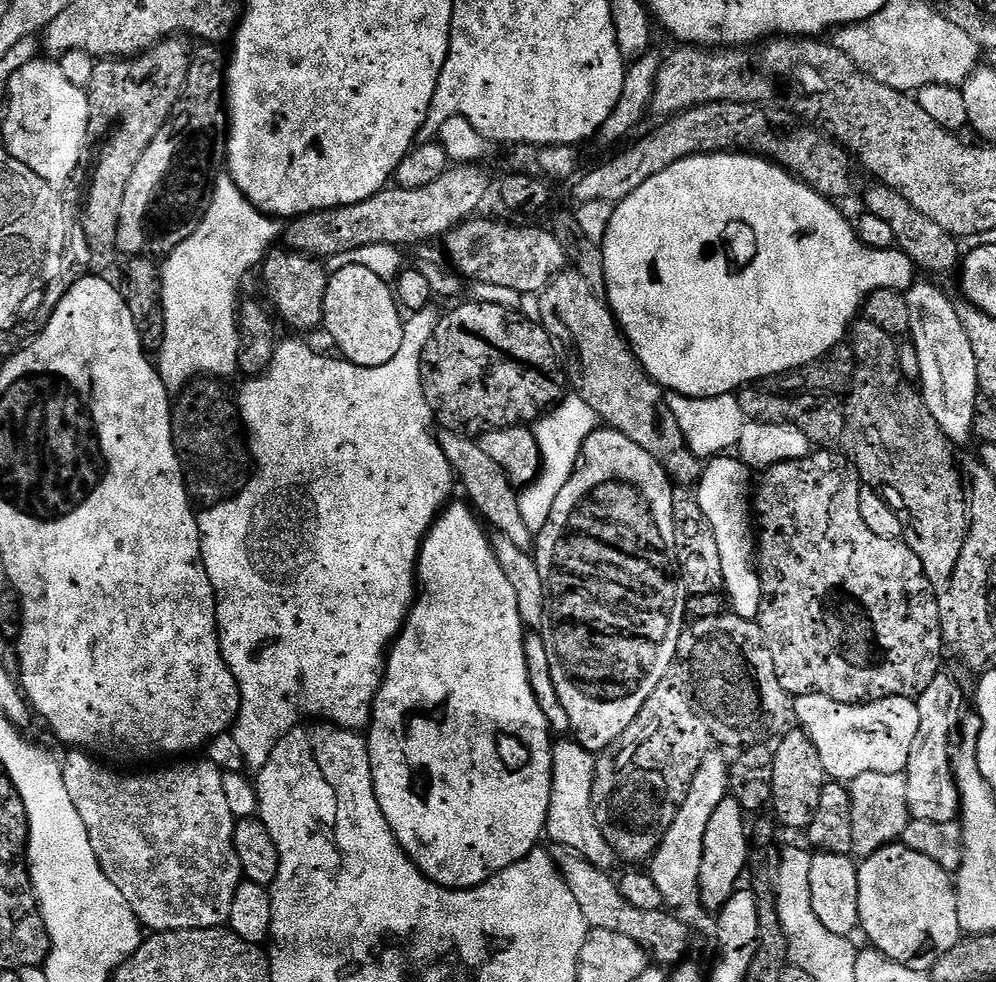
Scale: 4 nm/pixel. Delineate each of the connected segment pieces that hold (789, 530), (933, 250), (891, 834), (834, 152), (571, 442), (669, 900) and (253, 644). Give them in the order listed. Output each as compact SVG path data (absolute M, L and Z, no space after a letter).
M816 450L804 456L801 460L782 462L781 464L775 464L774 466L763 469L761 476L764 477L761 478L760 485L758 485L757 488L755 485L754 488L754 524L758 529L758 571L760 574L760 589L762 590L758 623L768 643L770 658L774 658L774 674L778 674L778 682L782 682L782 690L786 690L789 697L792 698L818 694L826 698L834 698L834 702L838 702L839 704L869 704L870 702L878 702L886 698L894 698L895 696L920 697L926 690L926 686L930 686L930 682L934 682L934 678L941 675L942 668L940 668L940 663L943 662L944 650L946 651L946 643L939 620L938 598L936 597L935 590L932 588L930 578L926 578L926 570L922 570L922 562L918 558L918 554L914 554L914 550L910 550L908 545L900 540L878 538L878 534L874 534L874 530L870 530L870 526L866 526L866 522L862 518L862 510L858 510L862 481L859 474L856 473L856 469L852 467L847 455L841 454L836 450Z
M875 186L868 192L864 204L867 215L874 218L882 218L882 222L890 225L890 231L896 239L895 247L901 252L905 252L917 269L928 272L937 272L938 275L944 276L947 272L955 273L962 264L962 251L960 252L961 241L957 237L951 236L938 222L933 222L931 218L926 218L926 214L921 214L919 210L914 210L902 194L898 194L892 188Z
M858 774L850 782L852 794L852 817L854 818L854 842L852 852L863 858L874 854L887 844L895 844L901 839L909 822L908 803L906 802L906 775L894 774Z
M710 102L688 108L676 116L669 116L657 123L660 125L649 136L644 136L641 140L633 139L625 152L590 169L584 177L581 175L575 181L576 189L572 192L575 203L582 205L586 202L610 202L615 206L634 190L638 190L642 182L650 182L654 174L662 174L662 170L674 166L674 162L691 156L705 156L711 152L746 152L753 156L763 156L779 168L785 168L791 176L801 180L827 200L840 202L852 188L854 160L848 149L840 147L835 140L816 130L779 132L772 128L772 120L764 112L767 111L759 104Z
M575 394L565 395L551 411L535 421L534 431L540 451L540 472L534 483L521 489L519 498L522 518L534 536L539 535L543 526L546 526L546 521L554 508L554 498L558 498L562 486L566 486L566 482L571 478L586 438L591 432L595 432L597 427L598 418L594 410L590 410L590 406L586 406L586 402L582 402L582 398Z
M709 750L706 758L702 758L702 766L698 766L698 774L694 774L690 794L686 794L686 802L682 802L678 818L674 818L670 830L666 830L660 847L656 849L656 854L650 861L652 877L669 909L680 910L676 908L697 899L706 826L714 810L718 810L718 802L722 802L729 795L728 765L729 761L723 760L716 750Z
M426 307L421 312L411 313L404 320L402 346L398 346L398 354L394 354L394 358L382 366L363 368L336 354L319 356L310 345L300 340L281 339L268 369L260 376L245 379L244 389L238 392L242 428L247 443L254 446L254 475L249 479L246 490L205 507L198 519L200 559L204 561L210 586L216 595L216 627L220 633L220 649L226 666L240 687L240 713L236 716L234 734L249 769L259 770L266 766L276 743L305 718L323 718L338 728L353 730L367 729L372 719L372 703L384 681L386 653L396 635L404 629L408 612L416 599L416 561L420 558L420 545L424 543L436 517L449 503L452 484L454 488L450 462L446 462L434 432L432 436L434 413L424 397L420 377L420 353L426 350L426 342L430 342L432 331L436 329L438 312L434 308Z

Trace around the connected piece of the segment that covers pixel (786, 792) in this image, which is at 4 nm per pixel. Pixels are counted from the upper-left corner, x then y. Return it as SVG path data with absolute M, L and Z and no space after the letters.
M789 730L779 737L774 748L774 782L772 783L771 811L776 811L775 819L785 824L788 828L806 830L810 822L814 822L814 814L818 810L818 801L822 798L822 790L826 783L822 758L818 758L818 750L814 742L803 730Z

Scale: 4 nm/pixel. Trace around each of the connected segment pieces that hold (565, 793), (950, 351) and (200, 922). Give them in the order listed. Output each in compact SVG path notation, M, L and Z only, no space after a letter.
M560 738L552 745L552 793L550 794L550 810L548 811L547 839L552 839L553 845L568 848L577 852L582 858L586 858L594 866L605 870L611 869L612 863L617 863L618 857L612 851L610 842L602 834L598 822L594 818L594 806L592 805L592 787L596 777L596 756L585 750L582 745L572 738Z
M913 283L912 287L904 292L906 306L910 306L910 338L918 350L918 362L922 362L922 370L918 387L923 395L930 414L934 414L934 422L947 435L953 445L961 446L971 437L976 422L976 406L980 383L978 370L974 362L974 349L970 346L970 338L966 338L966 330L962 330L962 322L956 313L956 304L936 284Z
M87 751L69 753L62 760L64 785L70 793L70 802L74 802L74 810L78 810L78 818L86 826L90 850L94 850L106 878L118 886L141 925L152 928L148 930L153 933L225 927L244 871L238 862L238 850L234 850L237 819L230 814L226 790L222 790L224 773L219 766L207 758L188 758L185 764L172 764L157 772L119 776Z

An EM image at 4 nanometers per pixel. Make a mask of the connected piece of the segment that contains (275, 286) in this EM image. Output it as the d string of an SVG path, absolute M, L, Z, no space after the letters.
M287 250L279 251L269 251L262 261L264 284L268 287L268 296L272 299L271 307L275 315L300 332L312 332L315 328L319 329L324 323L324 302L330 275L329 269L324 269L327 267L321 261L312 259L311 256L302 256L298 252Z

